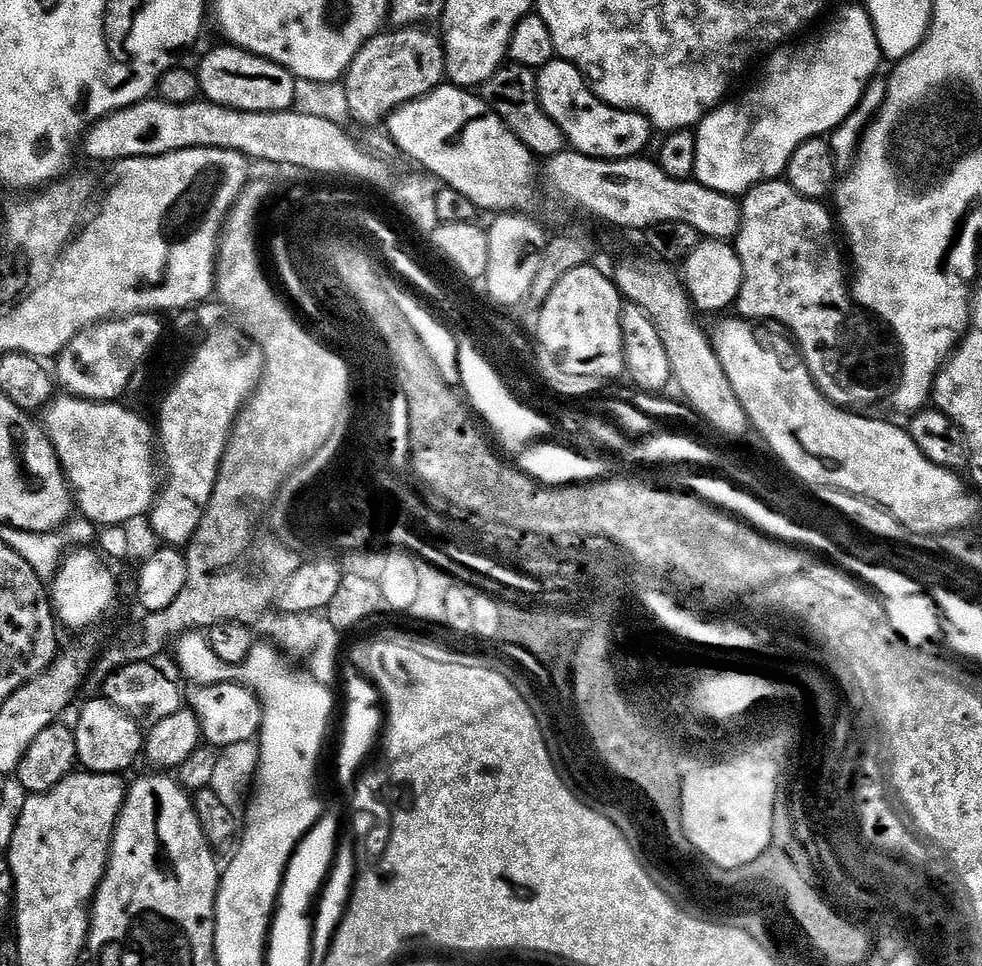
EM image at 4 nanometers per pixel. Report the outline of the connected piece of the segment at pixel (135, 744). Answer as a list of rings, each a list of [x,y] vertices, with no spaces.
[[[106,699],[88,700],[80,717],[74,723],[76,734],[76,759],[81,769],[89,772],[127,773],[127,768],[145,751],[145,733],[139,724],[122,714],[118,706]]]

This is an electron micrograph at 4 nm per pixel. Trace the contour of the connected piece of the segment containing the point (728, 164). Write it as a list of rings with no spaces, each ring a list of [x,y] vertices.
[[[858,6],[858,16],[844,16],[837,11],[828,29],[817,40],[806,42],[804,54],[799,46],[781,46],[767,57],[766,63],[768,69],[760,88],[760,104],[721,103],[695,129],[698,142],[695,179],[710,190],[739,197],[757,184],[783,177],[794,150],[798,150],[802,142],[827,137],[855,110],[866,86],[881,71],[882,53],[867,7]]]

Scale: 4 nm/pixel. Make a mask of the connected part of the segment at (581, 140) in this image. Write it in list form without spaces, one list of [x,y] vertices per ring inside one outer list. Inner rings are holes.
[[[553,58],[545,68],[539,69],[536,72],[536,93],[544,113],[562,130],[565,141],[583,156],[592,156],[595,160],[631,160],[643,153],[640,151],[647,146],[648,139],[654,135],[652,123],[642,114],[625,112],[623,108],[610,106],[596,97],[588,87],[587,79],[569,60]]]

